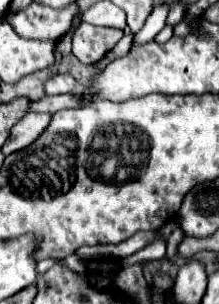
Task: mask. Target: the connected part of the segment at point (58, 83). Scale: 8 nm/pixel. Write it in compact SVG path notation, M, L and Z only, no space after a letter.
M56 74L44 84L44 90L46 90L48 96L70 94L70 92L76 90L76 80L70 74Z

